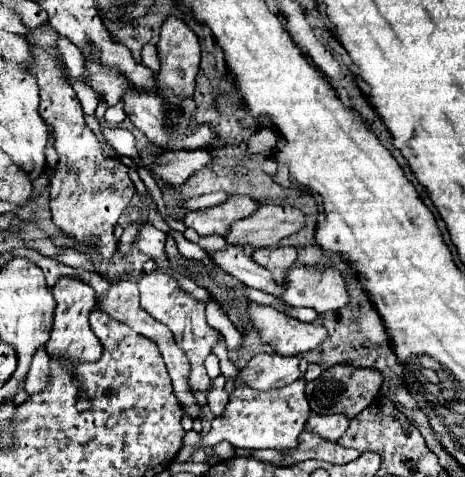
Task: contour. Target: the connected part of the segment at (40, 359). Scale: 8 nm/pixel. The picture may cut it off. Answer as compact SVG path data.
M42 348L36 352L36 356L32 360L32 368L26 376L26 392L28 394L42 392L48 386L48 380L50 380L50 356Z

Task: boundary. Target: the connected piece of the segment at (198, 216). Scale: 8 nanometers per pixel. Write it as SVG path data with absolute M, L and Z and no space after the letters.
M228 196L228 200L218 206L186 212L182 222L202 236L212 232L224 236L234 220L250 216L254 210L258 210L258 206L260 204L248 196Z

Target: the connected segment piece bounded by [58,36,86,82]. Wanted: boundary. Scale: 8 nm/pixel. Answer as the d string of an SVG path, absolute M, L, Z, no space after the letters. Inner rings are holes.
M58 36L58 50L60 50L72 78L76 78L80 82L86 82L86 66L84 66L82 52L68 38L62 38L62 36Z

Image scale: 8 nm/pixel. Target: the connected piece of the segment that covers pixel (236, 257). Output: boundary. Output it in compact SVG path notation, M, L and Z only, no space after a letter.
M226 246L222 250L208 252L208 256L214 260L214 264L218 268L222 268L224 272L232 274L234 278L238 278L244 286L258 288L258 290L268 292L272 296L280 296L284 292L284 286L282 284L274 284L270 272L266 268L258 266L238 246Z

